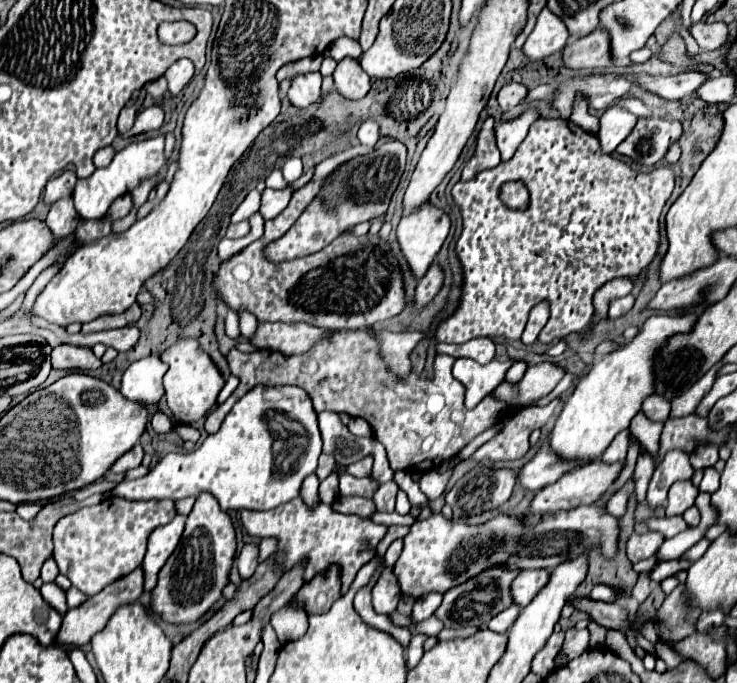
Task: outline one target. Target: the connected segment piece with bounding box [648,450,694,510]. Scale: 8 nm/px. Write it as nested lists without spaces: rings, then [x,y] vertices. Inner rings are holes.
[[[670,450],[666,458],[656,466],[654,476],[648,486],[648,504],[656,510],[666,504],[666,494],[674,482],[690,480],[694,474],[694,468],[688,462],[688,454],[682,454],[682,450]]]

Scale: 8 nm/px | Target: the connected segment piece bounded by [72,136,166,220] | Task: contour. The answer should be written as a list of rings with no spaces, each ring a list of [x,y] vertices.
[[[156,136],[144,142],[132,142],[124,150],[120,150],[108,168],[98,168],[90,178],[78,180],[72,192],[74,208],[82,220],[100,220],[106,216],[112,202],[128,192],[132,192],[140,180],[158,174],[158,170],[166,164],[164,158],[164,136]]]

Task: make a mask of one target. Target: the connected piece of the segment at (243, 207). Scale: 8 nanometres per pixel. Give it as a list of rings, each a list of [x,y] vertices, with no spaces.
[[[252,190],[244,202],[236,208],[236,212],[232,214],[232,222],[242,222],[242,220],[248,220],[252,214],[256,214],[260,208],[260,192],[258,190]]]

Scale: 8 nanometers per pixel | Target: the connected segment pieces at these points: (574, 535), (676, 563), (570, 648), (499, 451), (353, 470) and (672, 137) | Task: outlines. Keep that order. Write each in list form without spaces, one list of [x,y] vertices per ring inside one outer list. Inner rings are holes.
[[[578,506],[574,510],[544,514],[536,526],[526,526],[526,514],[498,514],[480,526],[456,524],[442,514],[432,514],[410,528],[392,572],[400,592],[418,600],[430,592],[444,594],[490,566],[510,566],[510,570],[552,570],[562,560],[574,558],[592,546],[600,546],[602,554],[612,558],[616,554],[616,542],[618,520],[598,506]]]
[[[668,560],[668,562],[660,562],[656,566],[656,570],[650,574],[650,578],[660,584],[664,578],[670,578],[670,576],[676,576],[680,570],[688,570],[690,568],[690,562],[686,560]]]
[[[570,628],[566,630],[566,636],[564,636],[564,644],[560,648],[560,658],[576,658],[580,652],[588,650],[588,630],[576,630],[576,628]]]
[[[552,400],[548,406],[540,408],[540,406],[532,406],[526,410],[520,410],[514,416],[506,418],[506,426],[504,430],[494,436],[490,442],[486,442],[482,448],[478,448],[478,452],[472,456],[474,462],[482,462],[482,460],[516,460],[522,458],[530,444],[528,444],[528,436],[534,428],[542,428],[548,418],[554,414],[556,406],[560,404],[560,400]]]
[[[366,456],[366,458],[362,458],[360,462],[354,462],[354,464],[346,466],[346,470],[348,470],[348,474],[358,476],[358,478],[362,478],[362,476],[370,476],[370,472],[372,472],[372,458]]]
[[[640,118],[632,134],[616,148],[622,156],[632,158],[638,164],[654,166],[664,158],[670,144],[682,136],[678,120],[664,118]]]

